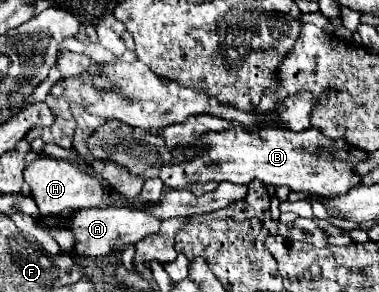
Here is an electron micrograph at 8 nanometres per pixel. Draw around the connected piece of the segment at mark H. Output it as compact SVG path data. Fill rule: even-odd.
M35 159L23 171L25 181L31 187L31 197L37 203L43 217L63 217L65 211L77 211L85 207L103 205L103 185L95 175L89 175L83 167L61 159Z

